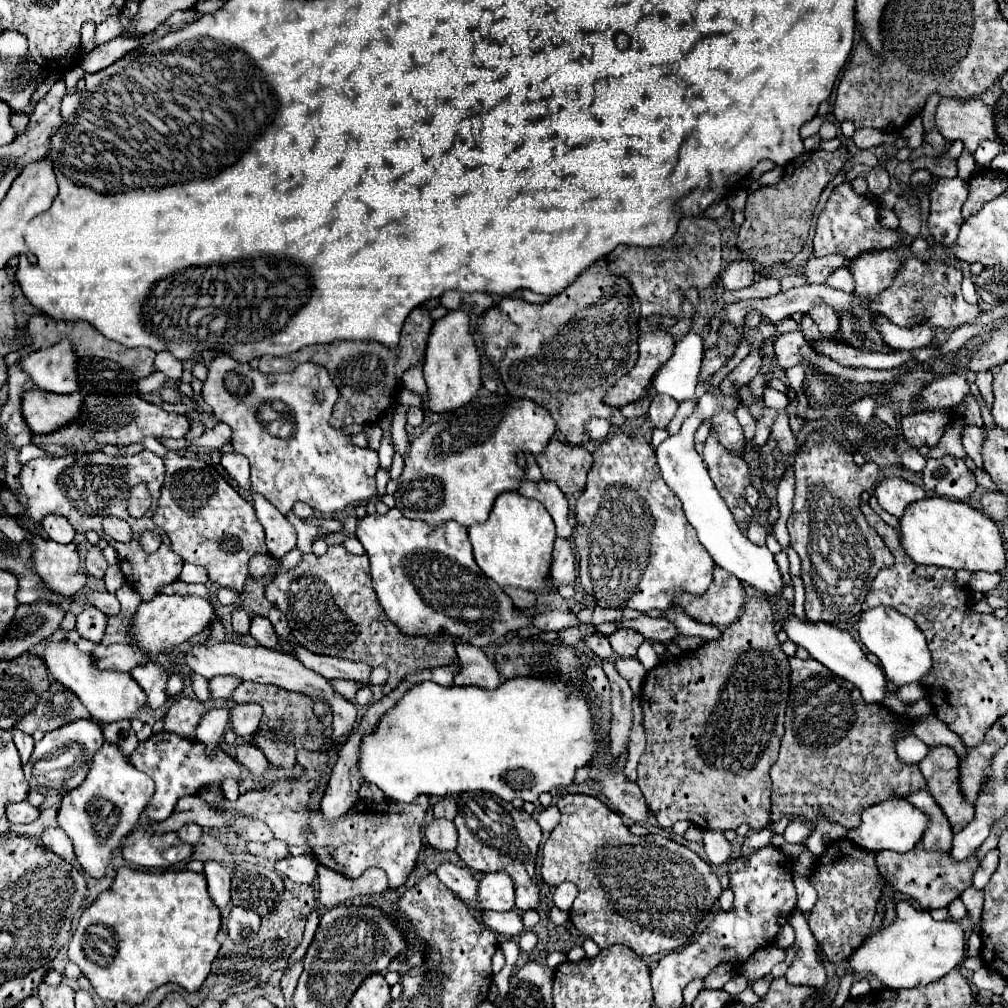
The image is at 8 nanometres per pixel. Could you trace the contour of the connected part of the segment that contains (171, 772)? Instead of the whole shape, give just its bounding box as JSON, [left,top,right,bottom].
[130,733,240,821]

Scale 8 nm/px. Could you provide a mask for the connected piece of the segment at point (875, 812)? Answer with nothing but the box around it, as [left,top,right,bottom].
[848,799,930,853]

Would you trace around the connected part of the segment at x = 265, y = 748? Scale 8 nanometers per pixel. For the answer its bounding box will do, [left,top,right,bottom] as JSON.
[232,681,326,767]

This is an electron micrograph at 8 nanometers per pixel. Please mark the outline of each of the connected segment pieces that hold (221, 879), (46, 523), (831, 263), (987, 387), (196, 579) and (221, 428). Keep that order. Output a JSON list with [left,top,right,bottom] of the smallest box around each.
[[204,861,230,913],[42,515,76,543],[802,255,846,283],[976,371,992,407],[178,563,208,583],[196,423,230,449]]

